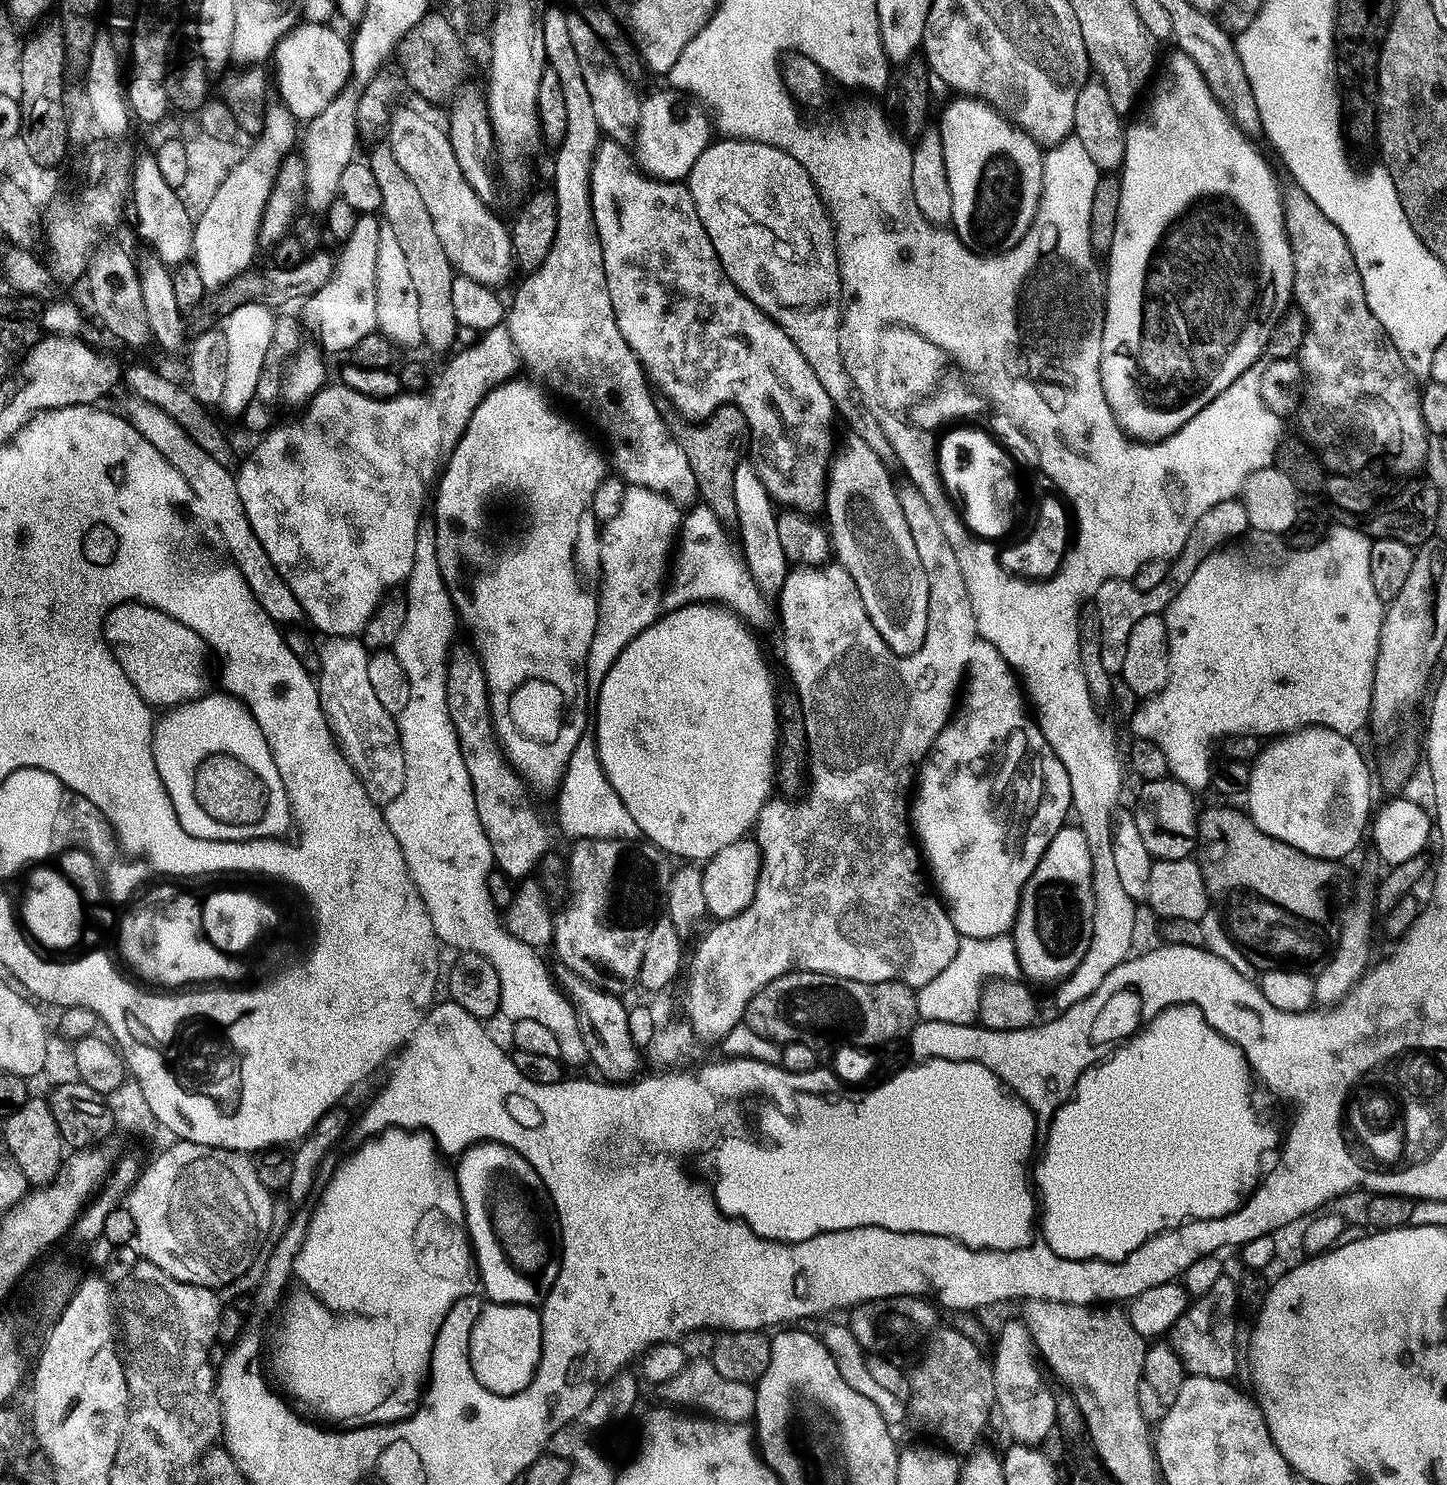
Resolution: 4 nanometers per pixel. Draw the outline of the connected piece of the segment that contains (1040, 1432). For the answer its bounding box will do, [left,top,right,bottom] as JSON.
[990,1319,1056,1445]

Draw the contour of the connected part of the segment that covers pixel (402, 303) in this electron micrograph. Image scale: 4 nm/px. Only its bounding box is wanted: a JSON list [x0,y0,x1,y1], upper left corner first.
[374,223,424,348]

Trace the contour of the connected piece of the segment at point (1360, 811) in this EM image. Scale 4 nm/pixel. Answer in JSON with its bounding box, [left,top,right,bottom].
[1246,728,1374,861]

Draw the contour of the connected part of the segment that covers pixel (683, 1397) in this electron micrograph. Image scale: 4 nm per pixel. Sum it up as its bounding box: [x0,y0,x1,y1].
[654,1358,756,1424]

